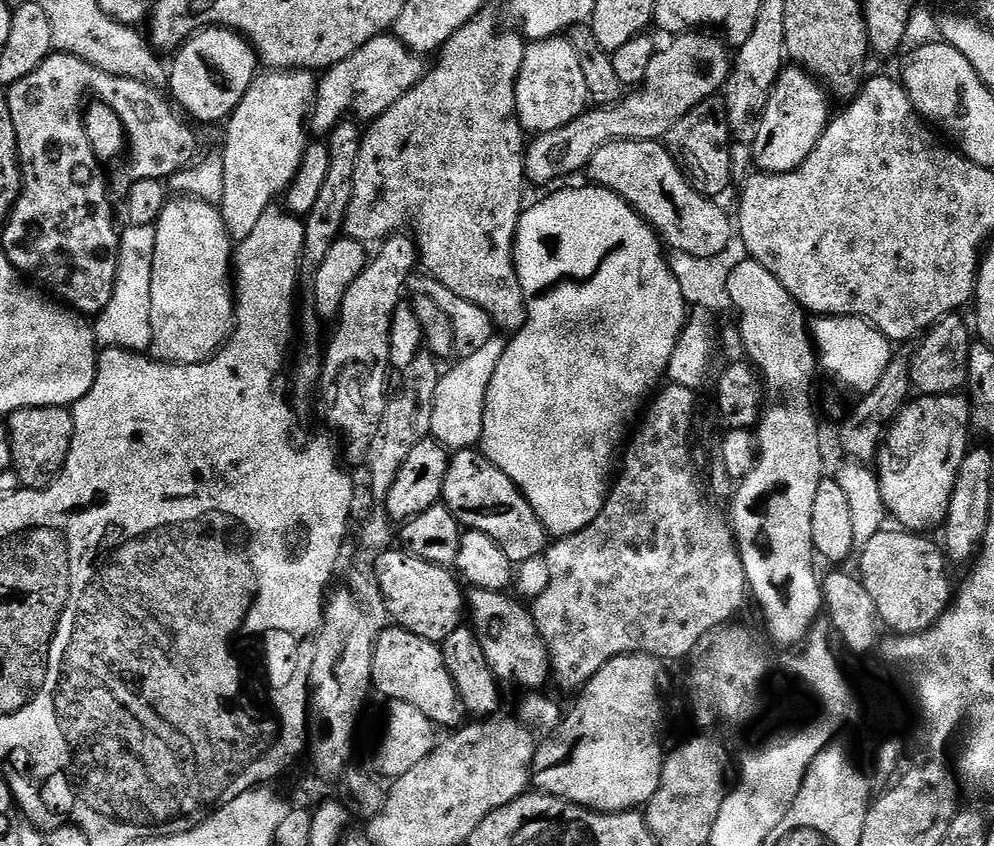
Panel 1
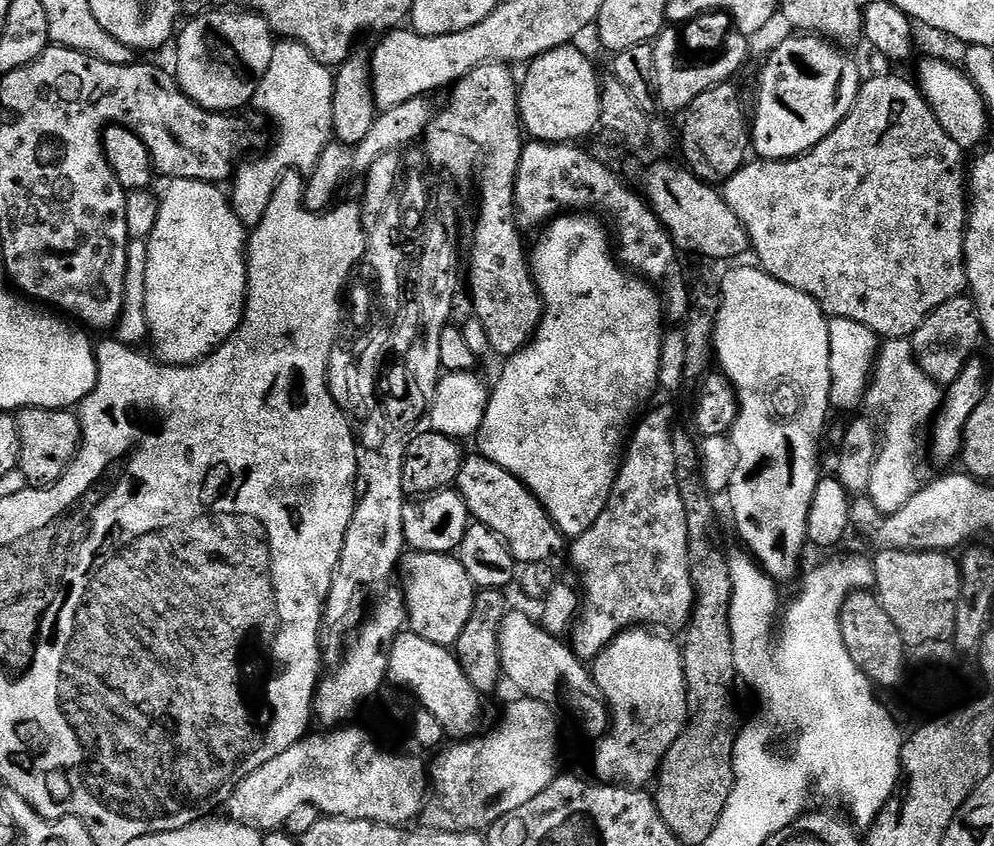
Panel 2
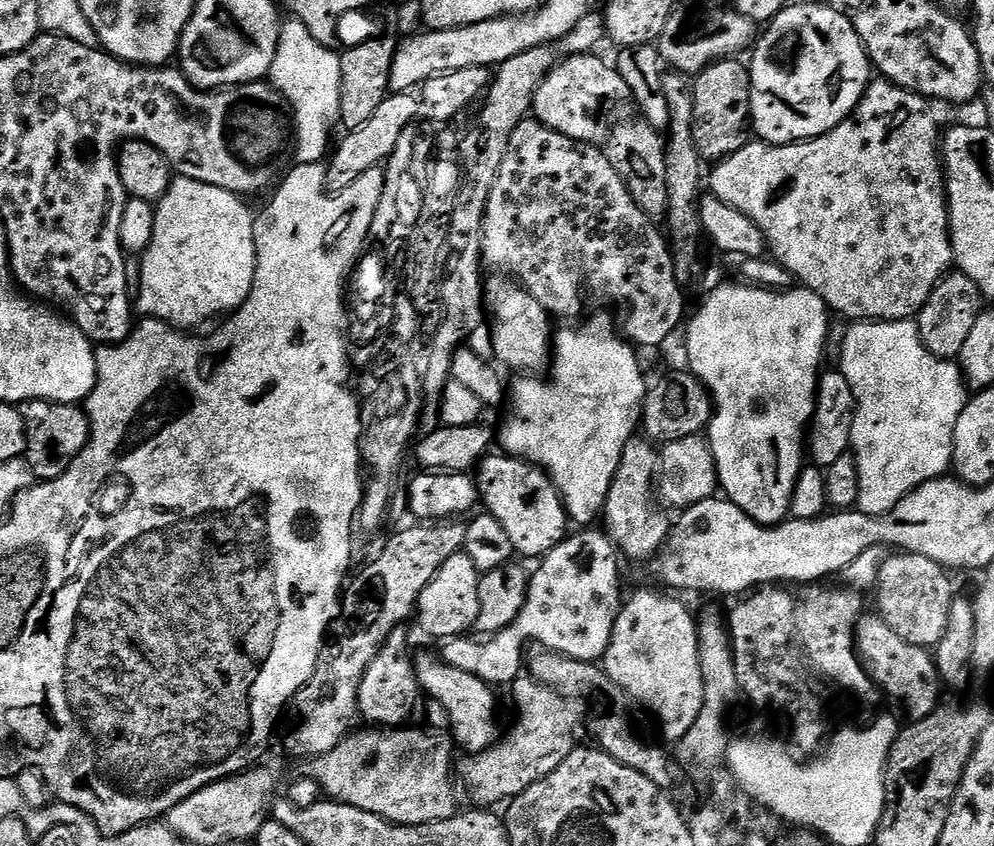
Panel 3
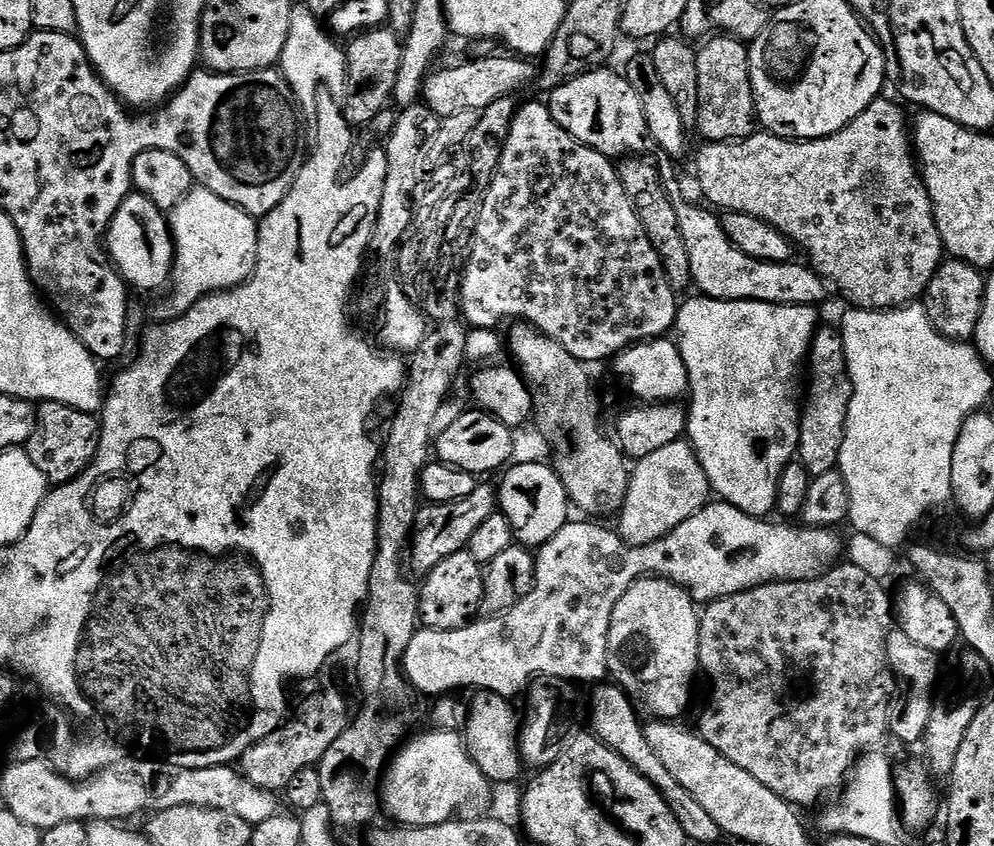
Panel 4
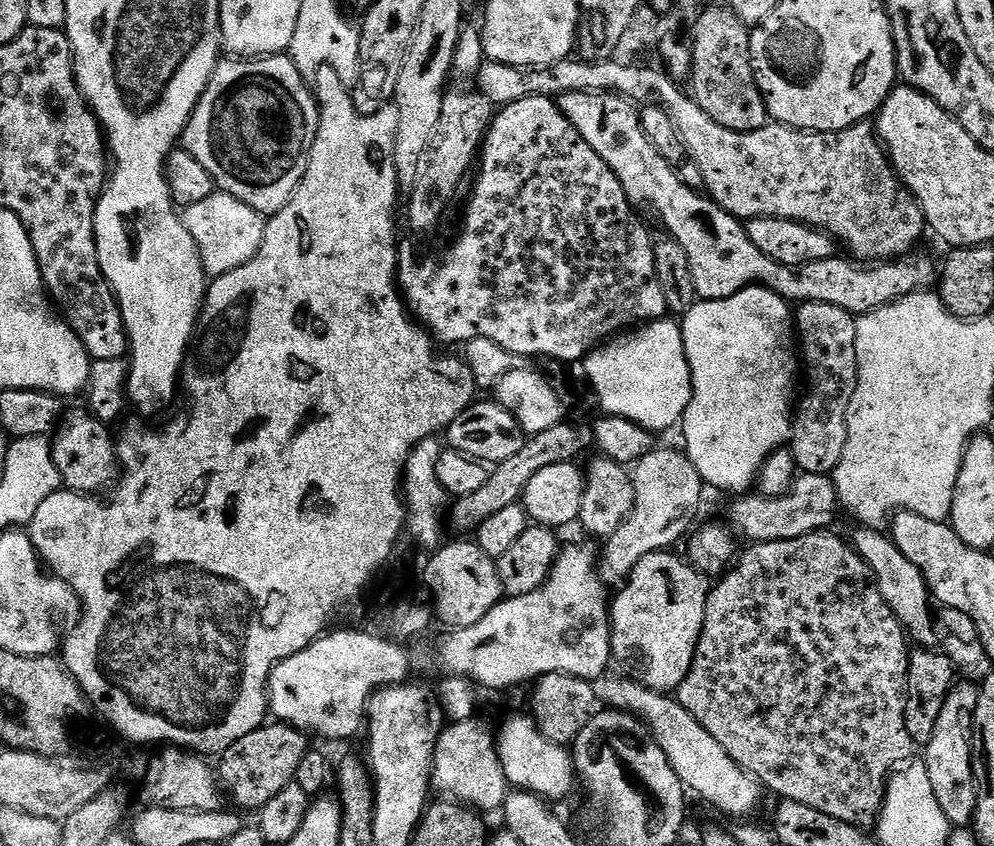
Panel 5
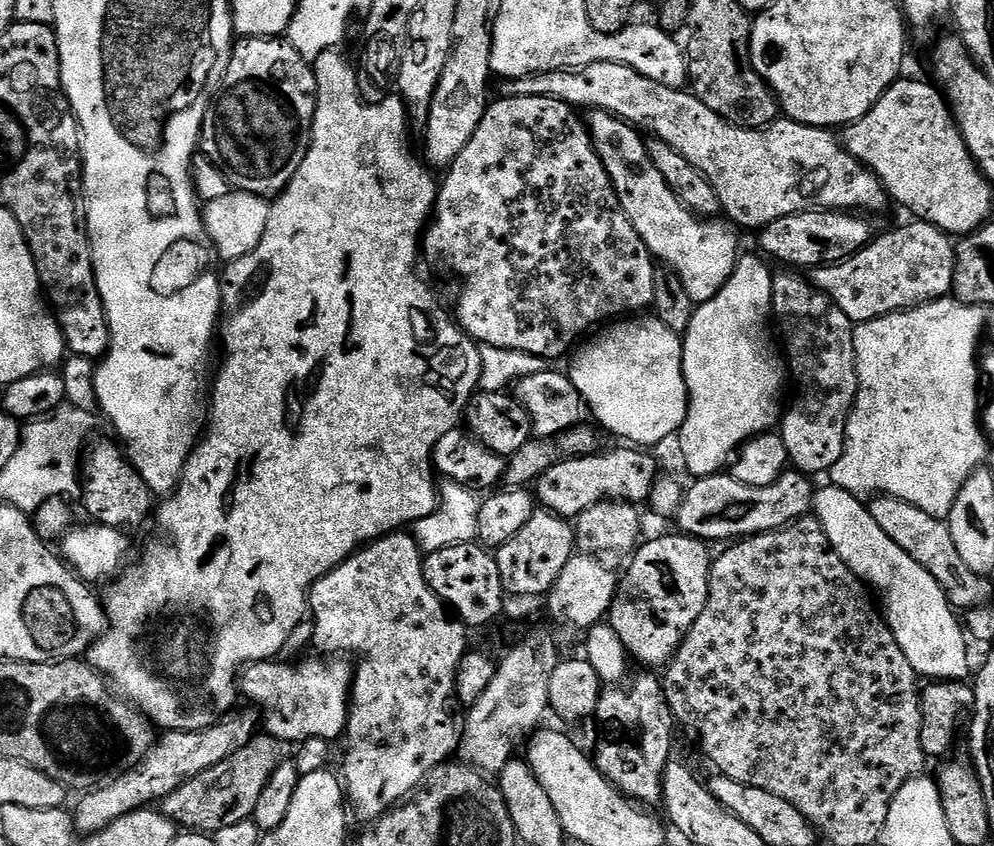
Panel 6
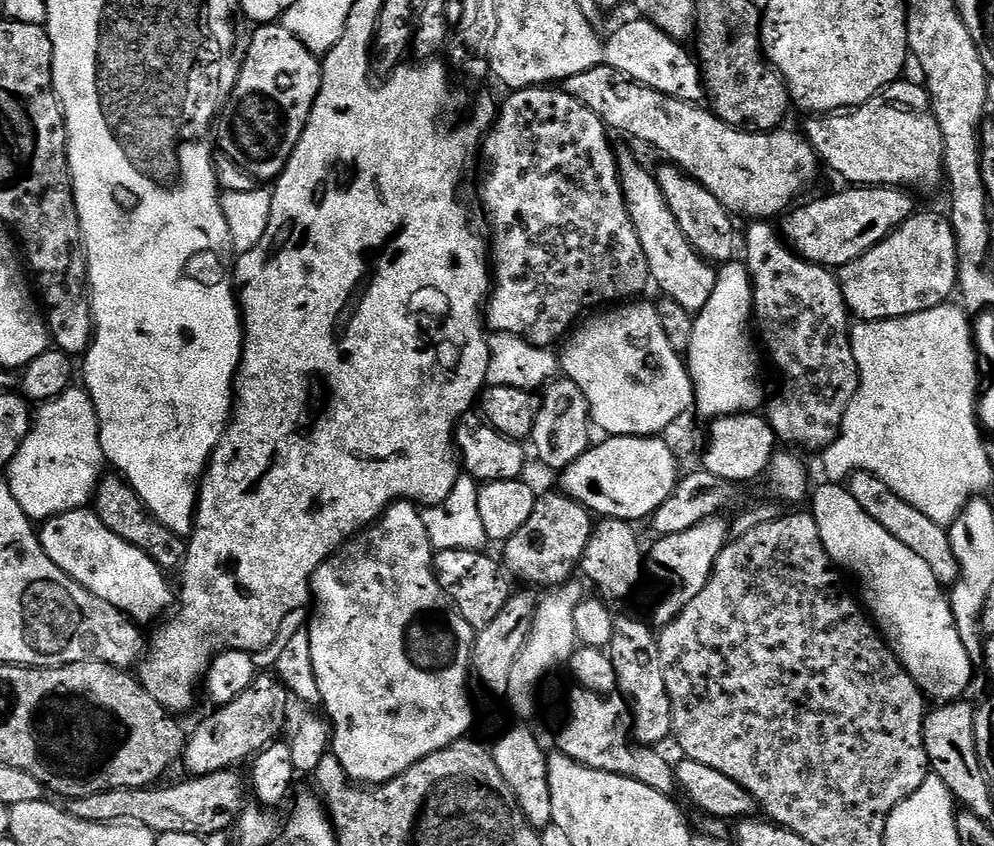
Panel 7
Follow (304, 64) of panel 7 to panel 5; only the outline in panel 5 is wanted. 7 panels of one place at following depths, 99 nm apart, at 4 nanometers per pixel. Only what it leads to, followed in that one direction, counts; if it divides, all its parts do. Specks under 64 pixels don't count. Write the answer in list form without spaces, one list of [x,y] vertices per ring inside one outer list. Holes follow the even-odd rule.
[[[288,54],[263,58],[221,59],[210,78],[210,82],[206,86],[206,90],[202,94],[202,98],[198,102],[198,106],[194,106],[194,110],[184,127],[184,133],[179,139],[182,147],[190,154],[194,154],[194,158],[198,158],[198,163],[204,167],[206,174],[212,176],[212,183],[219,191],[238,198],[238,202],[246,202],[246,206],[250,206],[255,212],[259,212],[265,218],[271,218],[278,210],[282,210],[282,206],[286,206],[286,202],[290,202],[294,190],[299,186],[306,174],[308,155],[312,149],[312,138],[320,125],[320,105],[316,103],[313,89],[309,85],[307,88],[304,84],[307,84],[306,77],[298,70],[298,66],[292,60],[291,55]]]

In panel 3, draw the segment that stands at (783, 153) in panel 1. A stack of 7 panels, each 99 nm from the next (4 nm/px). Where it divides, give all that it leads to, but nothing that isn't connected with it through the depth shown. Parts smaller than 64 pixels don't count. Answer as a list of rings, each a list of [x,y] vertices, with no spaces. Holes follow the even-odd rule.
[[[789,3],[751,49],[750,128],[766,144],[798,144],[834,130],[851,116],[874,76],[872,61],[839,7]]]

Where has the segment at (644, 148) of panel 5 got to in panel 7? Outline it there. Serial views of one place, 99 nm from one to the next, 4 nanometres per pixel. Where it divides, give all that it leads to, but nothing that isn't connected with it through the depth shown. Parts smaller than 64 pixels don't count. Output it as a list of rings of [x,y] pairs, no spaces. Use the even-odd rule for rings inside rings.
[[[620,150],[616,154],[616,165],[628,213],[634,222],[638,242],[642,242],[642,254],[646,254],[651,283],[657,284],[667,299],[678,302],[682,310],[693,314],[700,312],[702,306],[710,302],[710,294],[714,294],[717,269],[690,246],[686,234],[682,234],[682,226],[678,226],[674,214],[670,214],[670,206],[666,206],[666,198],[662,198],[655,175],[644,169],[643,162],[634,153]],[[917,211],[869,252],[839,269],[838,279],[845,306],[860,322],[897,320],[937,308],[958,288],[956,235],[951,219],[936,212]]]

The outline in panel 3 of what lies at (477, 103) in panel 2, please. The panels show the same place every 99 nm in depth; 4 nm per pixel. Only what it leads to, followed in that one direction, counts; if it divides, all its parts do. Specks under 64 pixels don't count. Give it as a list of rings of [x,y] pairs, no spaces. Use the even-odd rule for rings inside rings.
[[[492,278],[486,284],[486,312],[490,317],[490,327],[494,338],[494,357],[501,360],[508,368],[520,372],[516,374],[540,374],[549,367],[554,355],[554,324],[553,317],[536,301],[526,289],[521,288],[519,283],[512,278]]]

